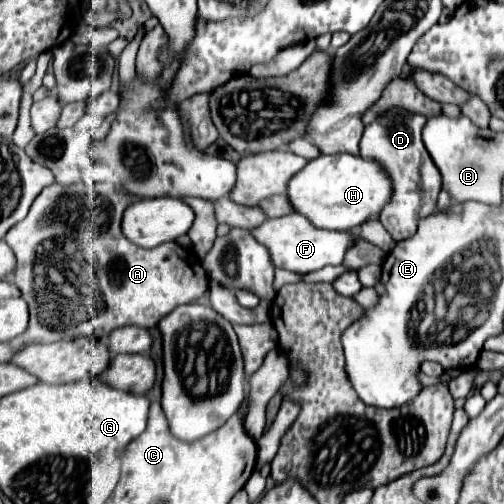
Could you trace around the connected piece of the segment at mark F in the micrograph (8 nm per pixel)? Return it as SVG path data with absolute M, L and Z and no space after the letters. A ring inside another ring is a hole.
M287 214L281 218L265 220L261 226L253 228L253 238L259 240L271 256L271 262L275 268L291 270L297 274L309 274L313 270L319 270L327 264L341 264L345 250L353 244L353 234L351 232L333 232L333 230L319 230L309 224L301 214Z

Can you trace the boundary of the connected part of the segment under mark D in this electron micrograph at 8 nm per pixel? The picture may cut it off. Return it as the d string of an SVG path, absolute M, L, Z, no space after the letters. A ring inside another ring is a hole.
M391 108L389 112L377 116L377 120L365 128L361 138L361 156L365 160L379 162L391 180L393 194L389 204L383 206L379 220L397 242L415 234L423 210L431 214L437 208L437 196L441 190L441 172L437 170L437 166L433 164L431 156L423 146L421 140L423 126L425 116Z

